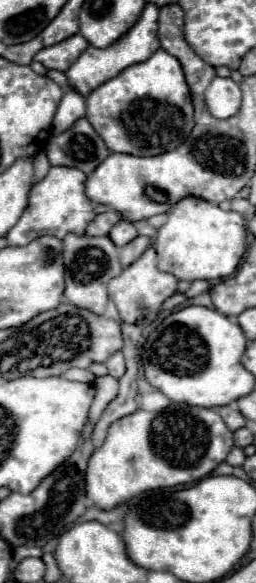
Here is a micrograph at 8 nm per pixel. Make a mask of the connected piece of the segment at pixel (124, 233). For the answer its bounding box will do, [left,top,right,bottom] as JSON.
[109,220,137,246]

